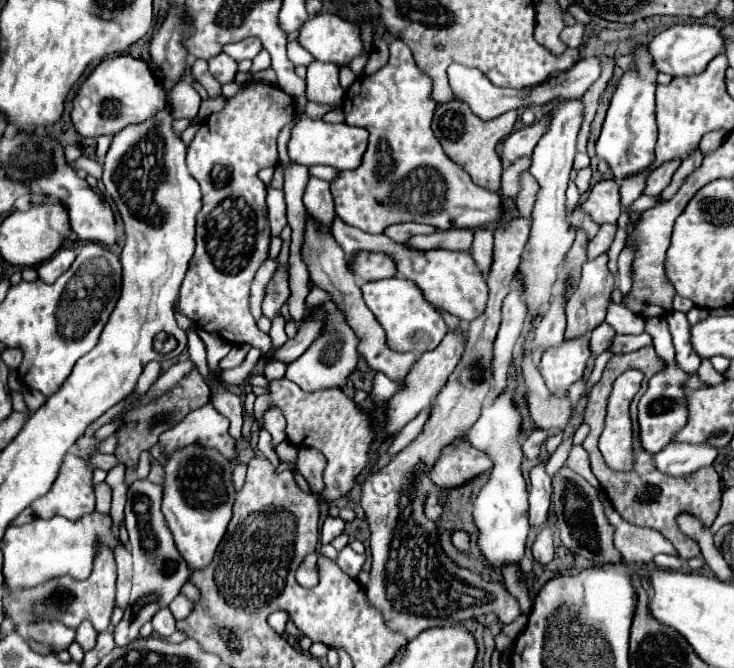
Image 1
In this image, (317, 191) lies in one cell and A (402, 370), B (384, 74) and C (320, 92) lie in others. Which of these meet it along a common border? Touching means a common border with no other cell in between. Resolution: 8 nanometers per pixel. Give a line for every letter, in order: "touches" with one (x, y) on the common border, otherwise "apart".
A: touches (317, 224)
B: touches (332, 199)
C: apart

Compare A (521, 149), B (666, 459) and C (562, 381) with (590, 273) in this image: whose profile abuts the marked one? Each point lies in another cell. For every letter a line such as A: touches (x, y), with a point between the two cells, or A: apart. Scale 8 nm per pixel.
A: apart
B: apart
C: touches (576, 336)

